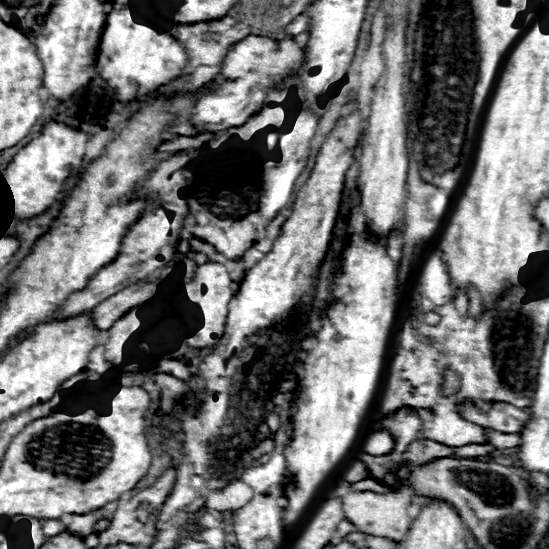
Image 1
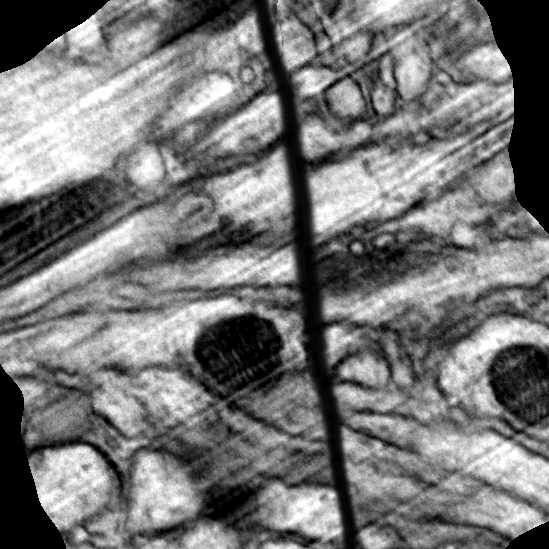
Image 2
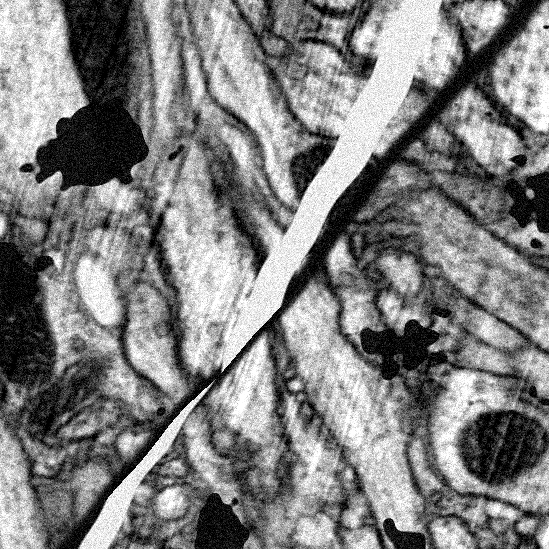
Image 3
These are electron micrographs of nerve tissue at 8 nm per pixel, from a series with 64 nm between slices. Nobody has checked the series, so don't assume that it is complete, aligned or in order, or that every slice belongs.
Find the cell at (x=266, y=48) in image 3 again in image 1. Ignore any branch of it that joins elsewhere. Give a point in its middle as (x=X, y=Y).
(x=298, y=25)

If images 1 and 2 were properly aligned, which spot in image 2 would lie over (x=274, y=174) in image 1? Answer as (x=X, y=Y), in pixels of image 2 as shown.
(x=206, y=319)

